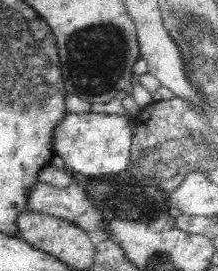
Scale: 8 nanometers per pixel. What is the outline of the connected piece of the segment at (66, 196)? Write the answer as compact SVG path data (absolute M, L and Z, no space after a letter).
M38 180L37 182L34 182L34 185L29 187L26 205L31 212L38 212L39 214L48 214L55 218L62 218L63 220L72 222L75 226L78 226L87 232L104 232L107 236L101 211L97 210L97 207L92 204L85 188L81 187L80 184L72 183L69 184L67 188L60 189L56 186L51 186L49 183Z

